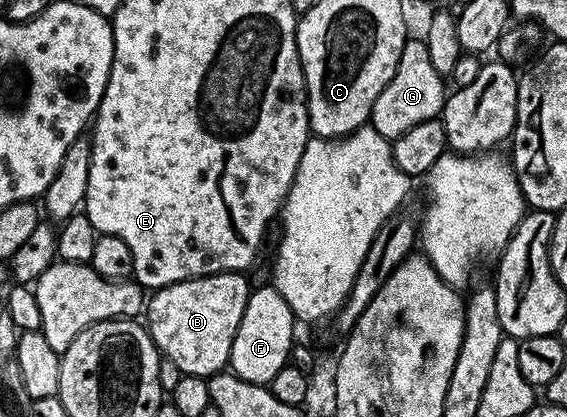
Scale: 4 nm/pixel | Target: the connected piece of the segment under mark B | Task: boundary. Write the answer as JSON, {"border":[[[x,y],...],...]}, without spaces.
{"border":[[[223,271],[217,275],[203,275],[201,279],[187,279],[169,287],[161,287],[156,295],[146,303],[146,326],[148,334],[156,343],[156,349],[165,360],[168,359],[177,367],[180,375],[202,375],[211,377],[223,372],[229,366],[233,356],[232,346],[238,333],[238,325],[242,321],[242,313],[246,309],[246,301],[250,294],[249,276],[234,271]]]}

